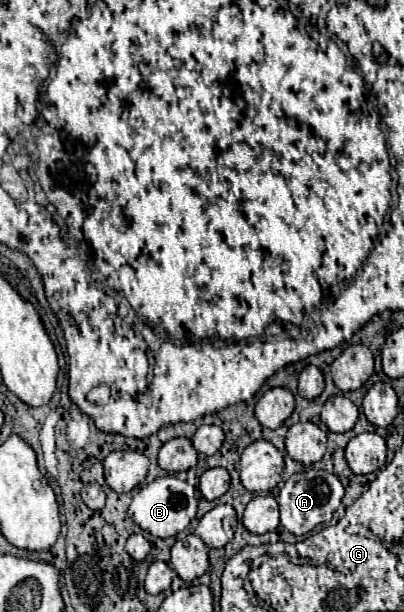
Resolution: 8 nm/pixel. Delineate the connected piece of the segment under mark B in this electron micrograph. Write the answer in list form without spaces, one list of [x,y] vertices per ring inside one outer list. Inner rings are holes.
[[[173,475],[159,477],[153,483],[141,487],[141,491],[133,497],[129,505],[129,517],[147,533],[153,537],[175,537],[181,533],[197,515],[197,497],[195,497],[195,487],[191,487],[187,481],[181,481]]]

